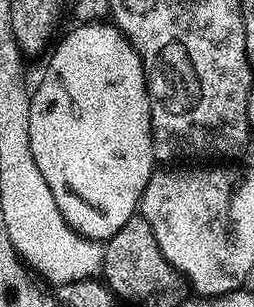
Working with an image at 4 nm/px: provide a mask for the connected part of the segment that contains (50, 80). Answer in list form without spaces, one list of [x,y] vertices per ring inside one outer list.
[[[86,22],[73,25],[73,30],[61,40],[55,43],[51,51],[52,59],[44,70],[36,90],[30,94],[30,124],[28,135],[30,136],[30,152],[34,156],[34,164],[38,164],[38,172],[42,172],[46,184],[50,184],[50,192],[54,192],[54,204],[62,212],[62,216],[69,222],[72,229],[93,240],[107,240],[117,234],[122,224],[134,217],[140,205],[140,198],[144,194],[146,184],[154,172],[154,159],[152,156],[152,117],[150,116],[150,100],[148,99],[148,81],[144,79],[144,65],[135,48],[128,43],[128,38],[114,24],[103,22]]]

